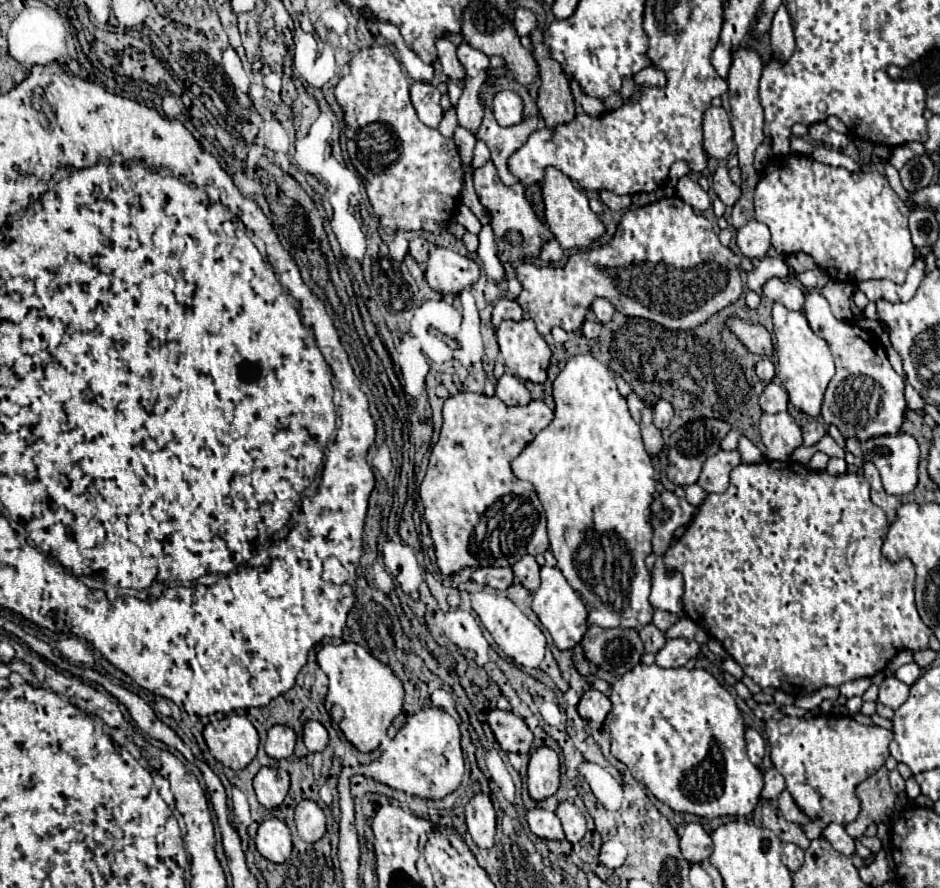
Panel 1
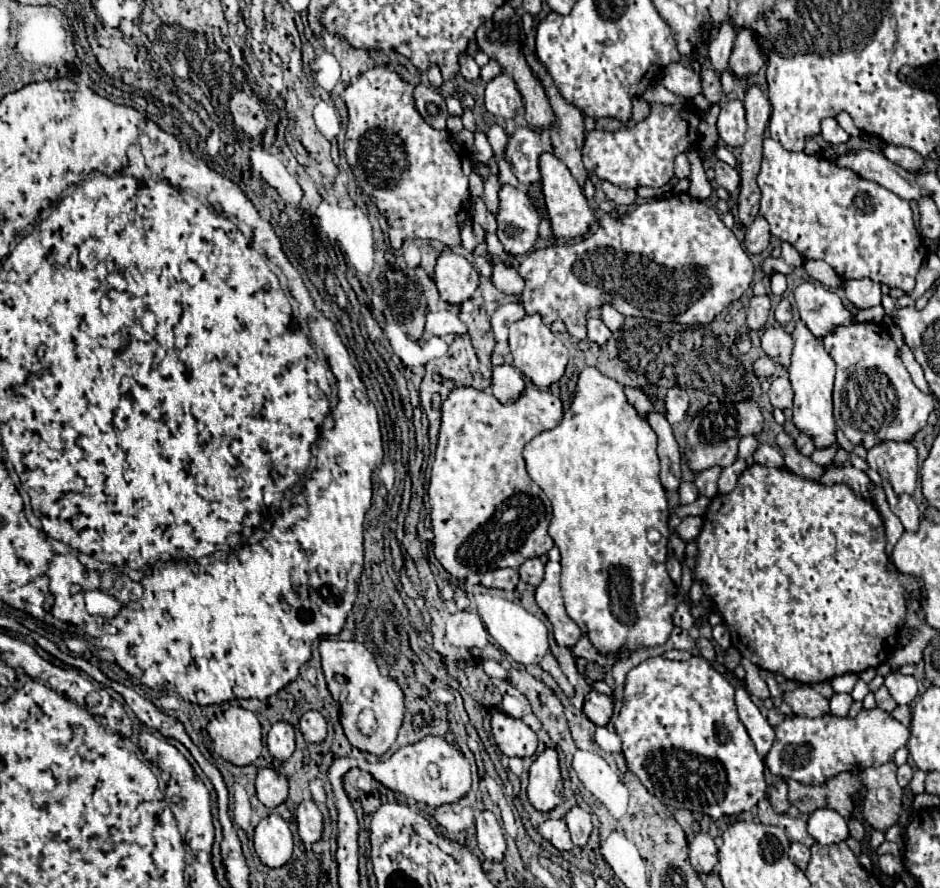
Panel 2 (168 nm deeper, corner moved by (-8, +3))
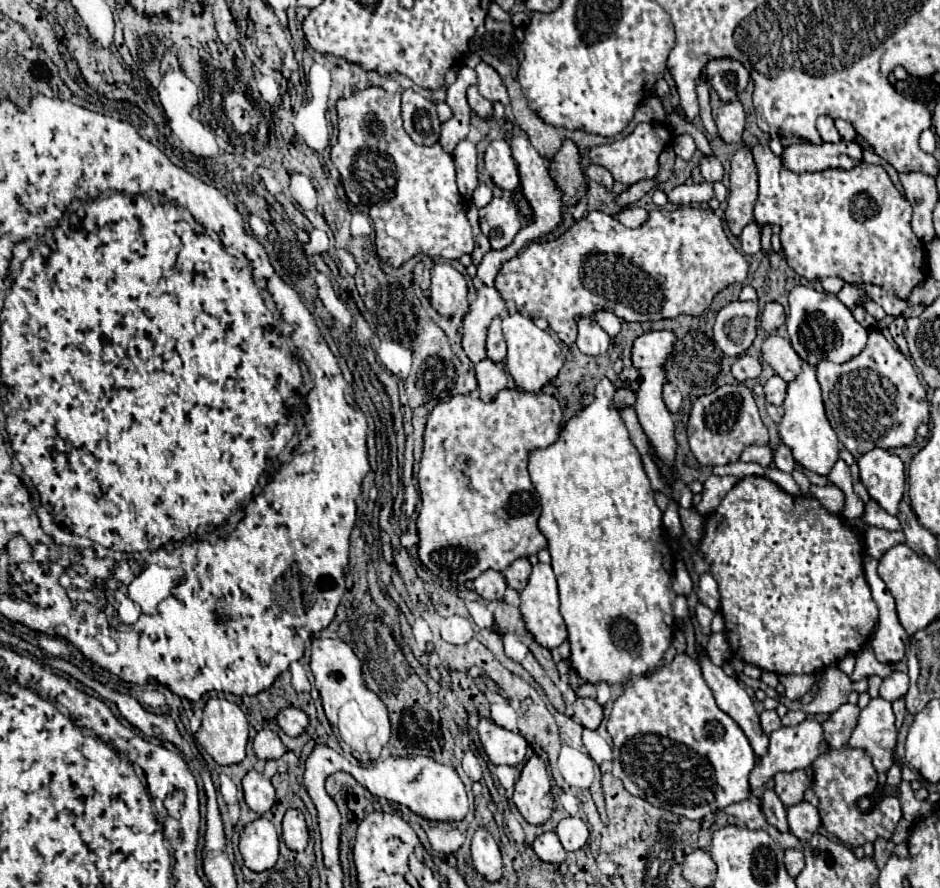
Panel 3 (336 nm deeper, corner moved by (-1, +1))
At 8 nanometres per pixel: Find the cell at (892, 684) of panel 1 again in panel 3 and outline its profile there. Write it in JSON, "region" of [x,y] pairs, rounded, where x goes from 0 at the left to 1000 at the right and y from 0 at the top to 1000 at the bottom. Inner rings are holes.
{"region":[[[951,756],[949,760],[938,765],[938,771],[936,771],[936,785],[938,787],[951,789],[951,787],[962,785],[964,778],[966,778],[966,760],[964,758]]]}

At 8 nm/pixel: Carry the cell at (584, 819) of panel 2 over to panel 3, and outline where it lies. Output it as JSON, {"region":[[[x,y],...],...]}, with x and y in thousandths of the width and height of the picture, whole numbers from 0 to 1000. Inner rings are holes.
{"region":[[[602,920],[594,927],[591,940],[602,958],[615,958],[626,947],[626,931],[617,920]]]}

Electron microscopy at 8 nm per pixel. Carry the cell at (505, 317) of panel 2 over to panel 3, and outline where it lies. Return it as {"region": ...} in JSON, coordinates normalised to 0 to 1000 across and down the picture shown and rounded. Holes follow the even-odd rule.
{"region":[[[528,357],[519,370],[519,384],[517,384],[517,400],[526,409],[534,409],[538,404],[538,384],[534,380],[532,370],[532,357]]]}

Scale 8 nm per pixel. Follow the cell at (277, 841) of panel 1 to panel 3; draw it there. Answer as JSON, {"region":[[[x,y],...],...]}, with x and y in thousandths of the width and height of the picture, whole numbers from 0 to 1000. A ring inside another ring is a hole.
{"region":[[[281,920],[264,927],[255,938],[253,956],[266,981],[289,979],[296,967],[296,938],[291,929]]]}

